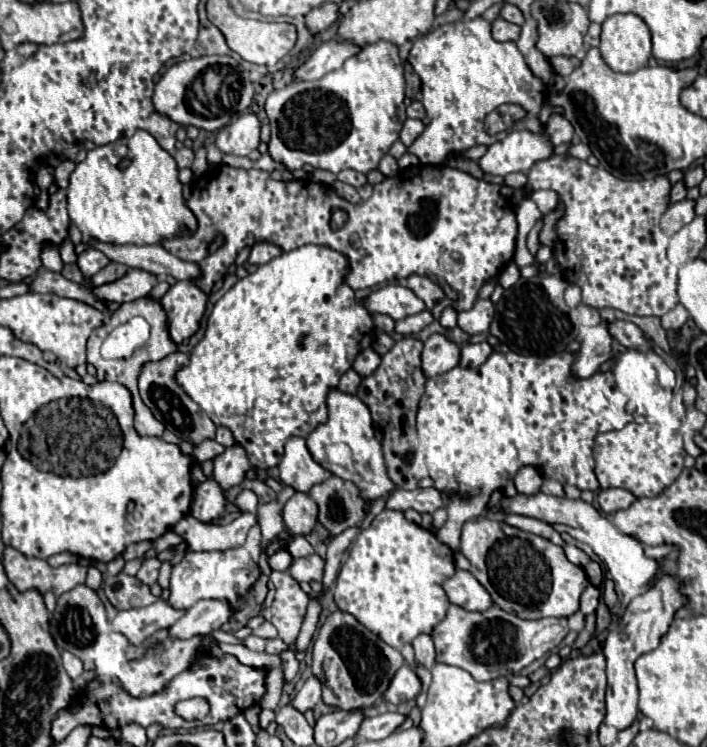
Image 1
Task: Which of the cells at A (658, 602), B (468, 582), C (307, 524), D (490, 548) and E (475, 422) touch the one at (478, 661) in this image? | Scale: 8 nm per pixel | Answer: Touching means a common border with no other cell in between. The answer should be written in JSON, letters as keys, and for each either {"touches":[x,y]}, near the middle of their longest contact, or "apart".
{"A":"apart","B":{"touches":[469,609]},"C":"apart","D":{"touches":[526,618]},"E":"apart"}

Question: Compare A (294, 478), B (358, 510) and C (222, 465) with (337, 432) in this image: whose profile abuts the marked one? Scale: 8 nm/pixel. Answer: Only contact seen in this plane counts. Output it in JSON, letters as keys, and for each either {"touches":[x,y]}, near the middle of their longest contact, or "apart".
{"A":{"touches":[315,459]},"B":{"touches":[354,483]},"C":"apart"}

